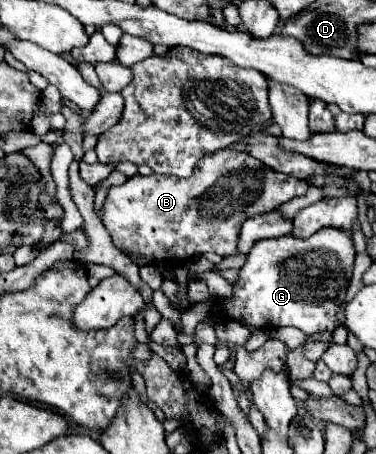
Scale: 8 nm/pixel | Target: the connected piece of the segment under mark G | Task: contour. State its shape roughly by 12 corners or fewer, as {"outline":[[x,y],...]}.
{"outline":[[353,239],[257,241],[211,313],[333,331]]}

